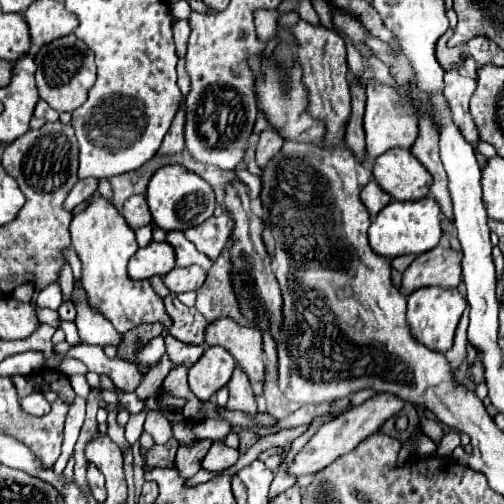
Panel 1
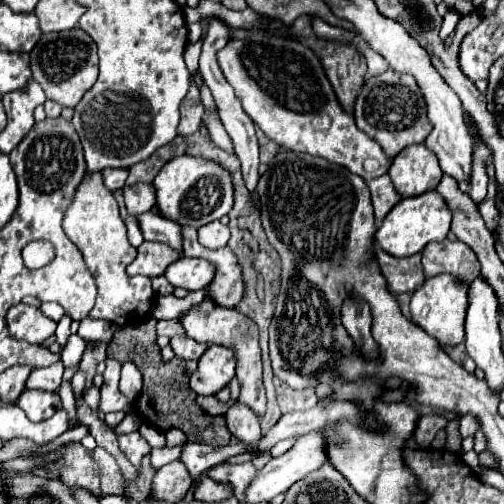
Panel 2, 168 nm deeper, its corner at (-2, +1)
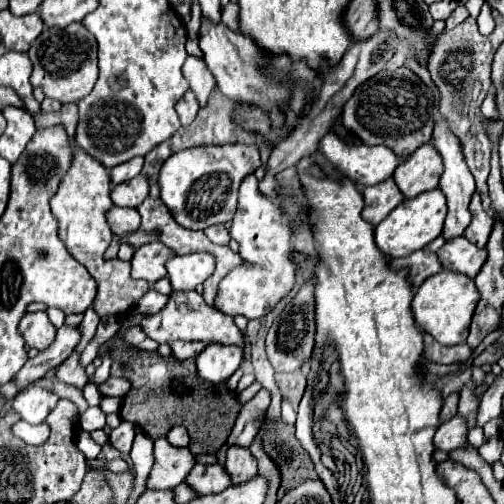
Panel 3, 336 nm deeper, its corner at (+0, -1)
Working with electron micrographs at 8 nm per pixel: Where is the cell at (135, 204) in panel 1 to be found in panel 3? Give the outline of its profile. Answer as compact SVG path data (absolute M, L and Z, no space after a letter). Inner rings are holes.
M141 175L133 177L131 181L125 181L123 185L113 187L111 199L119 207L139 207L149 195L149 181Z

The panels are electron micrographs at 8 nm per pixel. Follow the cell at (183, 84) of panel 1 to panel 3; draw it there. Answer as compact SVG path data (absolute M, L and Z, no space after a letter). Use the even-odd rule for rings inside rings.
M191 91L187 95L183 95L179 99L179 105L175 105L175 107L177 107L177 115L179 115L183 127L191 125L191 121L197 117L197 111L199 111L199 103Z

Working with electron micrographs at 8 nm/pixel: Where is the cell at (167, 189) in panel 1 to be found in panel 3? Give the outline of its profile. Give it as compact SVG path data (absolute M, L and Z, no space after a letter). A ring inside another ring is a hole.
M203 145L171 155L159 173L161 201L175 221L187 229L207 229L209 225L233 219L237 189L247 173L259 167L259 151L251 145Z

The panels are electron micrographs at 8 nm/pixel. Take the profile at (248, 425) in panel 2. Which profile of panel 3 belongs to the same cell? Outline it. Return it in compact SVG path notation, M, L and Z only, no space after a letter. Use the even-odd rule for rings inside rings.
M231 445L227 451L227 463L225 469L231 471L233 485L239 485L243 481L249 481L257 473L257 459L251 455L249 447Z

